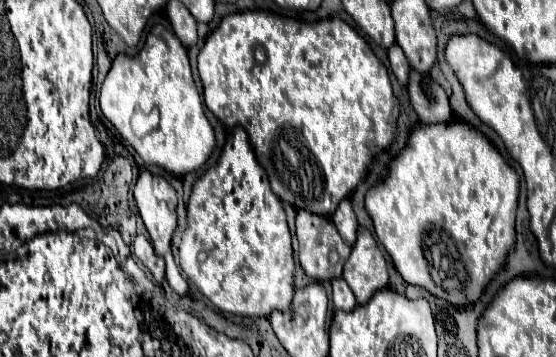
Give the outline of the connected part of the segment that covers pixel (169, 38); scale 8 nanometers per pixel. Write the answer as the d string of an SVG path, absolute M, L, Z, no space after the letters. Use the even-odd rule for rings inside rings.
M165 27L163 31L149 33L145 47L135 57L119 53L113 59L111 69L101 85L99 103L103 115L117 127L121 137L147 165L159 165L173 175L185 175L199 169L215 147L215 133L205 117L203 101L193 81L187 49L181 45L175 33ZM137 107L143 107L145 111L157 107L161 113L159 129L141 139L135 137L131 129L131 115Z

